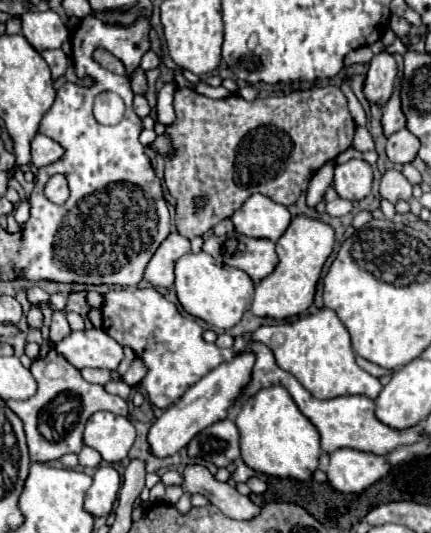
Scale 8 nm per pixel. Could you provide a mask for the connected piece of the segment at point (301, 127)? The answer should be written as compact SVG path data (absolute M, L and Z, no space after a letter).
M328 85L328 87L312 87L308 91L294 91L294 93L288 93L288 95L282 95L282 97L266 97L266 99L254 99L254 101L246 101L238 95L230 95L226 99L210 99L206 95L200 95L192 89L176 89L176 95L174 95L174 111L176 111L176 121L174 125L166 127L168 131L168 137L156 137L156 141L152 143L152 149L156 149L158 153L162 153L164 157L168 155L170 147L176 149L176 155L172 159L166 157L166 175L164 175L164 181L166 181L166 187L170 191L170 195L176 199L176 229L180 235L184 235L186 239L194 239L198 235L204 235L208 233L218 221L222 219L228 219L252 193L262 193L266 197L270 197L272 201L288 207L288 205L294 205L300 197L300 193L306 191L310 179L314 177L314 173L324 167L328 161L334 161L342 151L346 151L350 145L352 145L352 139L354 139L354 131L356 131L356 123L348 111L348 101L346 101L346 95L342 93L340 87L336 85Z

